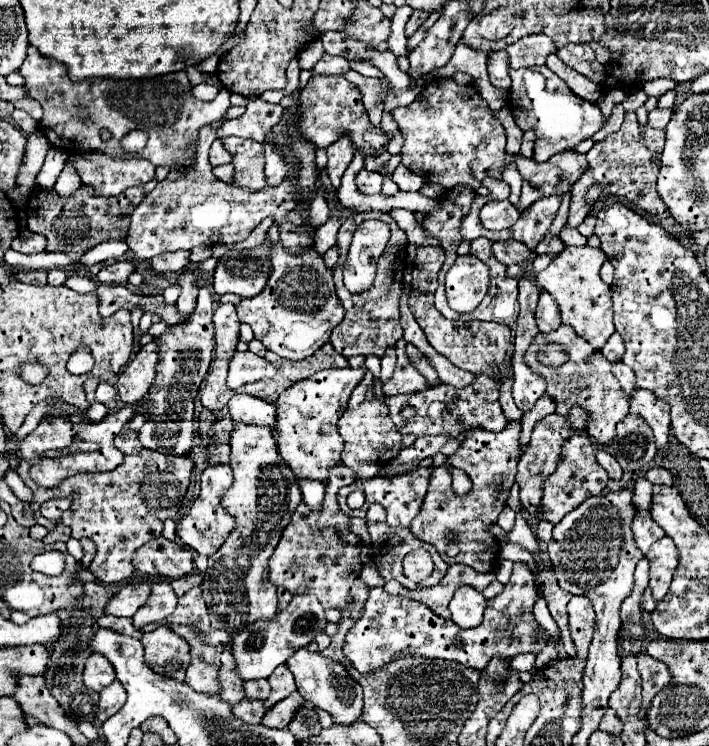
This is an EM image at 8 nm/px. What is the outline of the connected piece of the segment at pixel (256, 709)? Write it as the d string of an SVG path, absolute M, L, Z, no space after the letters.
M240 700L240 704L234 704L232 706L232 714L242 720L244 724L260 724L262 716L264 716L266 708L264 708L264 702L260 700Z

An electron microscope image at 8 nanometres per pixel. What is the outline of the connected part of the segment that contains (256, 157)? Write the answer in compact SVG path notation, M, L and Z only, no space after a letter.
M224 138L224 146L234 154L234 182L250 190L260 190L266 186L264 176L264 148L260 142L246 138Z

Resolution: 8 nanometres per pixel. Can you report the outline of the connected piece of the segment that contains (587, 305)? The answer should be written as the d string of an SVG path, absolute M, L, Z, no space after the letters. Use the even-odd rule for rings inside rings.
M568 246L560 254L552 258L546 270L542 270L534 280L540 290L546 290L558 304L562 324L570 324L580 338L584 338L592 348L600 350L608 338L614 334L612 324L612 292L610 286L600 278L600 266L604 264L606 256L602 250L582 246L574 248Z

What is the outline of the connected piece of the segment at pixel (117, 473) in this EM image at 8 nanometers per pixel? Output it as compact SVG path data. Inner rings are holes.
M124 428L116 438L114 438L114 446L124 454L124 462L114 468L112 472L80 472L80 474L74 474L74 476L68 476L60 482L60 486L56 488L44 488L44 486L38 486L32 478L30 478L30 466L34 464L34 460L30 462L20 462L20 466L16 468L16 472L20 474L20 478L24 480L24 484L32 490L32 512L34 512L34 518L36 518L36 524L42 524L46 526L48 530L54 530L56 528L56 522L54 520L46 520L40 516L38 508L44 500L48 498L70 498L72 500L72 506L70 510L66 510L60 518L60 522L64 526L68 526L72 530L72 538L90 538L94 540L96 544L96 560L92 560L92 566L88 568L100 582L106 582L106 584L114 584L118 580L126 580L128 576L132 576L134 572L134 564L132 564L132 556L134 552L144 546L146 542L150 542L152 538L158 538L162 534L162 526L164 526L164 520L168 518L176 518L178 516L178 510L182 506L182 498L188 490L188 484L190 484L190 476L192 476L192 460L188 456L172 456L172 454L160 454L160 452L152 452L148 448L144 448L138 440L138 434L134 430L128 430Z

